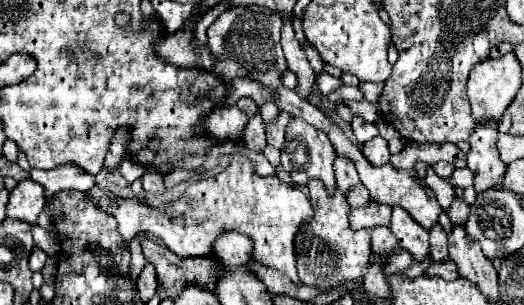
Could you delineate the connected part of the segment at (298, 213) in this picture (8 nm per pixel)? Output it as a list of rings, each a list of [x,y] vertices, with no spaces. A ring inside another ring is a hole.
[[[232,159],[218,175],[204,177],[190,185],[182,197],[166,207],[138,205],[132,199],[118,197],[116,201],[100,199],[100,205],[112,213],[118,221],[118,231],[128,245],[138,231],[152,233],[168,249],[180,257],[208,255],[210,245],[222,231],[236,229],[254,239],[254,259],[266,267],[276,267],[280,273],[300,283],[294,259],[294,235],[298,225],[302,225],[312,215],[312,205],[302,187],[292,181],[282,181],[278,175],[260,177],[252,161]]]

